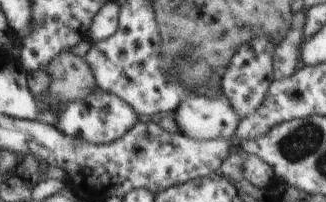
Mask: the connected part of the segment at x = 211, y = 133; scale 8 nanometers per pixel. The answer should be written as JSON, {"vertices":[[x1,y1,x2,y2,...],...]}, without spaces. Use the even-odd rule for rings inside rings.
{"vertices":[[224,95,183,97,174,111,179,133,194,140,229,140,240,119]]}

